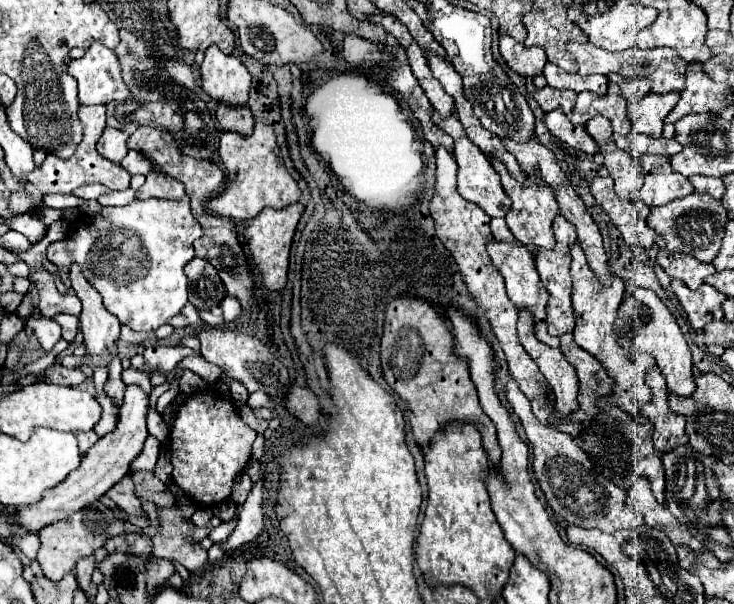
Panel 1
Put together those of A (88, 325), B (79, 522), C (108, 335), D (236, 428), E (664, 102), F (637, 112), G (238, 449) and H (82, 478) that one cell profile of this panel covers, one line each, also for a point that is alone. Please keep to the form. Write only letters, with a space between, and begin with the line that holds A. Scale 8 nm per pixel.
A C
B
D G
E F
H

